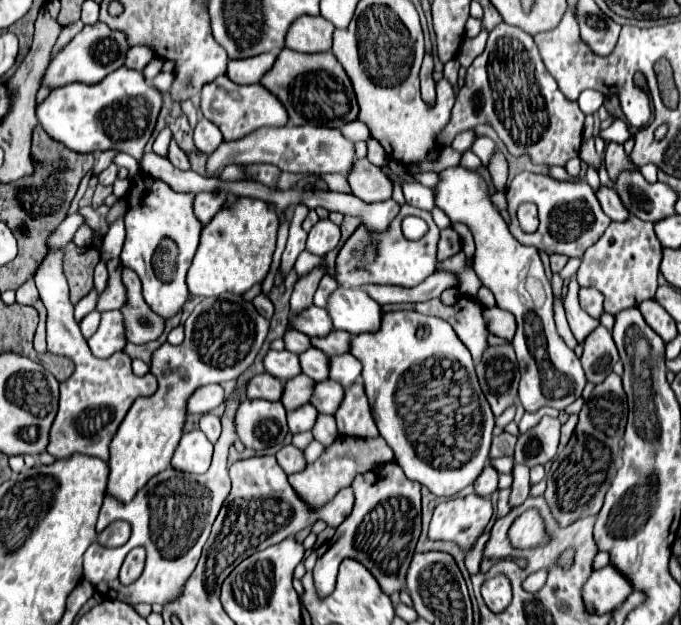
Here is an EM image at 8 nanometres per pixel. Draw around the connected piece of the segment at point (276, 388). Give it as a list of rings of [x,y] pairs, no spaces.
[[[267,372],[255,376],[247,384],[247,396],[249,398],[263,398],[263,400],[271,400],[271,402],[281,400],[283,390],[285,390],[285,384],[281,380],[277,380],[277,378],[273,378]]]

